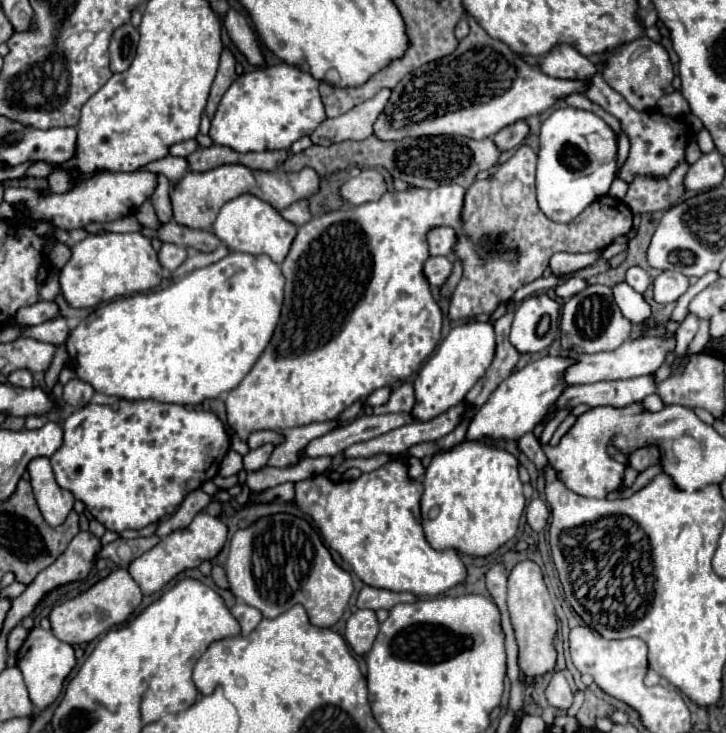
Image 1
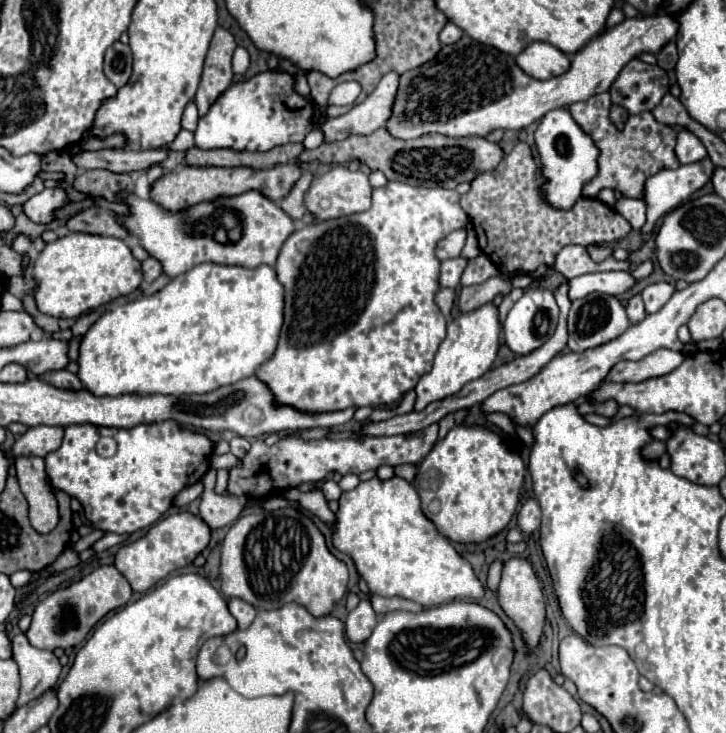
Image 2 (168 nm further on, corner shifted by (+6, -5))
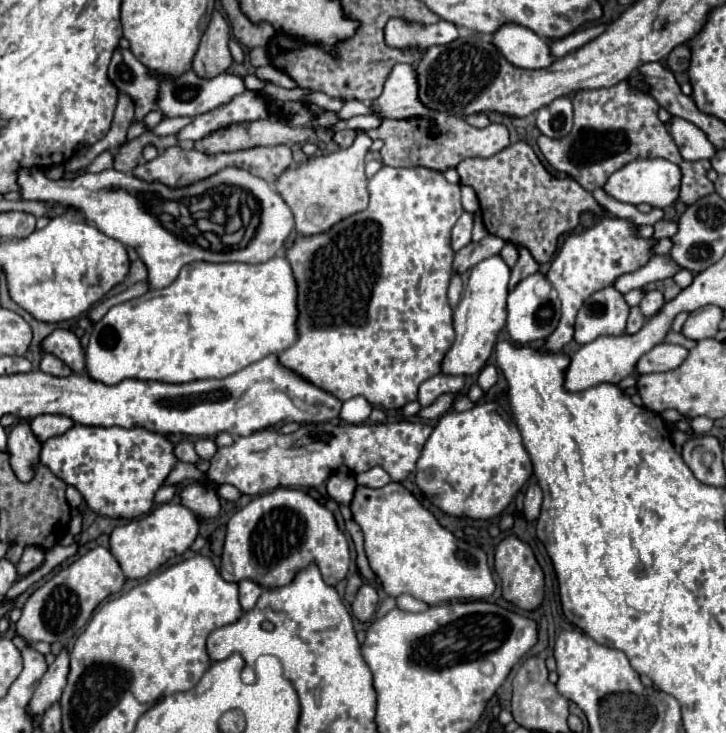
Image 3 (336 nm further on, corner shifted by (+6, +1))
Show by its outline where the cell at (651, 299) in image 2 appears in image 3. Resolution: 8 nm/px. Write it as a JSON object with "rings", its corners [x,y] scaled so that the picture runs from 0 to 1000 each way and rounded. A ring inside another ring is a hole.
{"rings":[[[894,396],[894,398],[888,398],[880,420],[883,420],[886,431],[894,434],[894,431],[899,431],[899,428],[913,417],[913,412],[916,412],[916,409],[913,409],[913,398],[908,398],[908,396]]]}

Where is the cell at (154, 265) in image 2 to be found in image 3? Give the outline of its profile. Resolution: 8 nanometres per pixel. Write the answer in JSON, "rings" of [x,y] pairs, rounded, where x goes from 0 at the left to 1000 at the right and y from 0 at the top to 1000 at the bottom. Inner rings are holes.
{"rings":[[[186,355],[180,360],[180,368],[178,368],[178,377],[175,377],[175,387],[186,387],[186,385],[197,385],[202,382],[205,371],[202,371],[202,363],[194,357],[194,355]]]}

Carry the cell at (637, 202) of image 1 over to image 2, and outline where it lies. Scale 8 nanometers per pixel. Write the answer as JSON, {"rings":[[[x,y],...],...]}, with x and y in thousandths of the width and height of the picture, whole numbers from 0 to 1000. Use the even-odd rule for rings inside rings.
{"rings":[[[839,126],[822,128],[806,139],[792,139],[784,145],[789,164],[800,172],[803,180],[809,180],[817,188],[820,199],[825,202],[825,216],[822,216],[825,235],[820,243],[814,243],[814,248],[809,248],[803,254],[803,267],[822,270],[822,265],[831,256],[842,256],[842,259],[853,259],[864,270],[883,270],[888,243],[899,240],[902,235],[908,235],[913,229],[935,226],[935,218],[927,207],[930,177],[924,177],[916,169],[908,169],[897,153],[883,153],[883,156],[866,158],[864,166],[858,169],[858,175],[853,177],[842,166],[839,150],[842,150]]]}

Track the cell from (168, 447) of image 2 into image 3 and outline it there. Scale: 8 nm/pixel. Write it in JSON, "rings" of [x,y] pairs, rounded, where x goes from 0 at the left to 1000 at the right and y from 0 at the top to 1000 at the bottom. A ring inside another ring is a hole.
{"rings":[[[103,578],[90,592],[65,600],[56,611],[54,630],[70,638],[76,649],[81,649],[90,660],[106,666],[117,679],[120,690],[145,707],[164,707],[164,709],[183,709],[194,701],[202,701],[211,693],[213,671],[227,660],[233,644],[247,630],[241,622],[241,606],[230,600],[230,595],[202,587],[202,584],[139,584],[139,581],[114,581]]]}

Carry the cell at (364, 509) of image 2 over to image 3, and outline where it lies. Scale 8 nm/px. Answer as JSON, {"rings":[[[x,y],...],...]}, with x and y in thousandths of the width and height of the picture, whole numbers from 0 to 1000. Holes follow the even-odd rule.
{"rings":[[[536,658],[525,666],[492,663],[481,693],[483,693],[486,709],[500,723],[503,753],[506,753],[511,778],[519,783],[519,789],[528,797],[528,805],[536,813],[547,816],[552,810],[566,810],[574,819],[583,819],[585,824],[596,827],[618,819],[665,819],[679,810],[682,794],[671,772],[668,753],[654,745],[646,745],[638,737],[629,737],[618,723],[613,723],[599,709],[599,704],[588,693],[583,693],[583,688],[552,658]]]}

